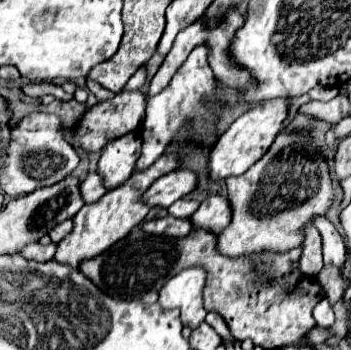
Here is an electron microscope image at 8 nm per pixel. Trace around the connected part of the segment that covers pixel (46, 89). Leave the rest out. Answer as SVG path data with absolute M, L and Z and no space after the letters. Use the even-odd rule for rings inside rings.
M39 82L39 84L27 84L23 86L23 92L29 96L29 98L41 98L45 94L53 94L57 98L63 96L63 90L59 86L53 86L53 84L45 84L45 82Z

